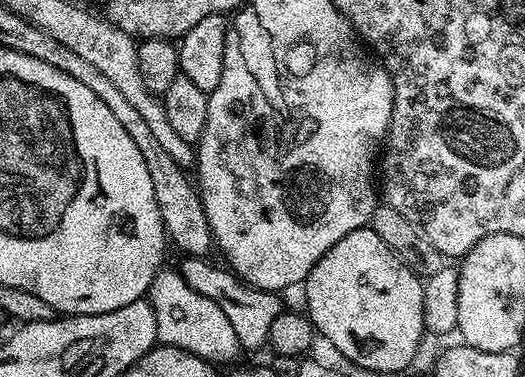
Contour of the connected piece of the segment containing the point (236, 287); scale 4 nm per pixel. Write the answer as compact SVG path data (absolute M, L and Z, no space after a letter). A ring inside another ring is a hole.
M188 256L183 260L185 261L179 265L179 271L183 275L184 281L199 294L206 295L219 304L220 310L230 320L242 350L249 352L261 347L263 349L268 344L271 323L284 312L285 305L280 299L282 296L272 290L247 286L232 270L211 265L206 258Z

